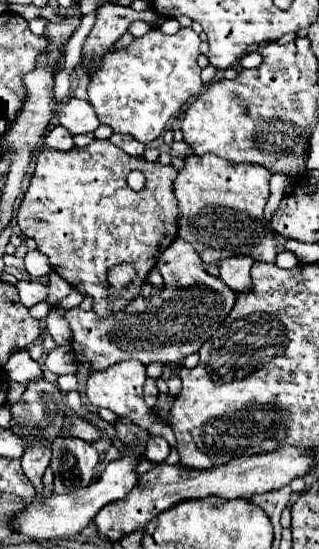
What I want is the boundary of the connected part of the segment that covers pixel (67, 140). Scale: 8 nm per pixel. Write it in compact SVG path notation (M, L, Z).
M55 126L53 130L49 130L49 134L45 136L45 144L53 150L71 150L73 148L73 136L69 132L65 132L65 128Z

